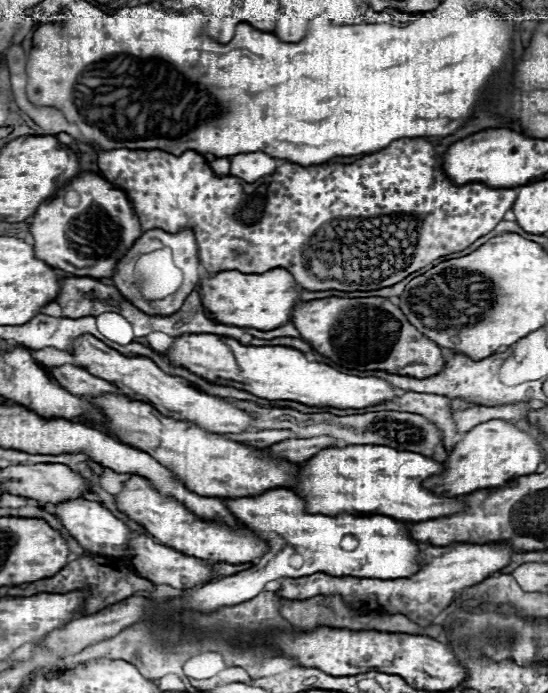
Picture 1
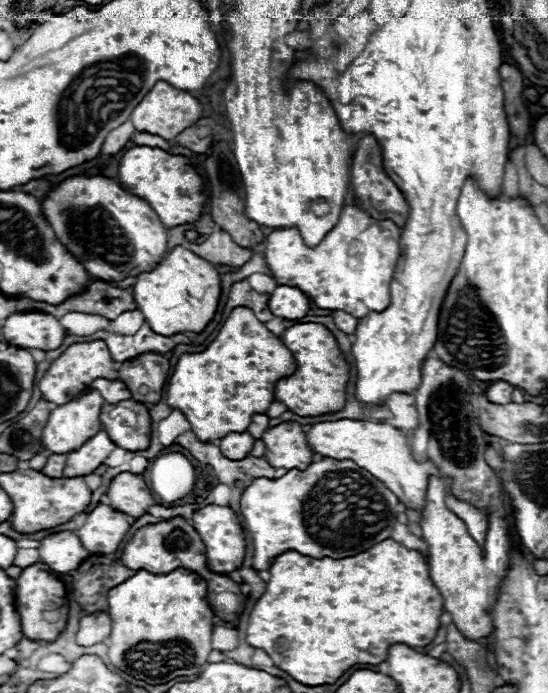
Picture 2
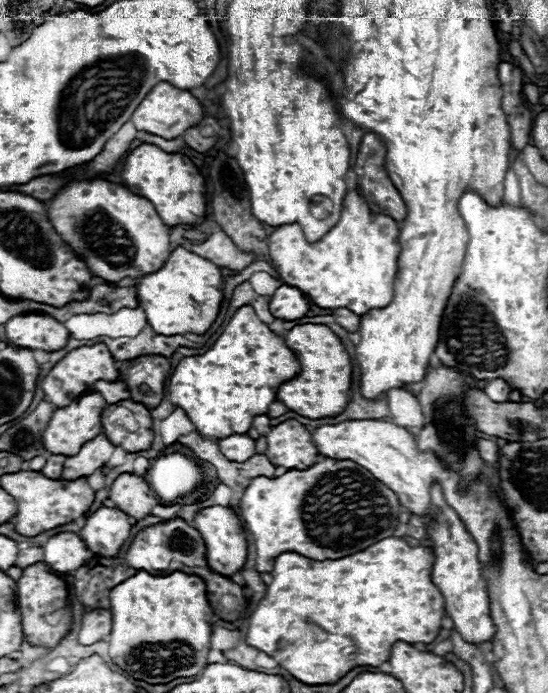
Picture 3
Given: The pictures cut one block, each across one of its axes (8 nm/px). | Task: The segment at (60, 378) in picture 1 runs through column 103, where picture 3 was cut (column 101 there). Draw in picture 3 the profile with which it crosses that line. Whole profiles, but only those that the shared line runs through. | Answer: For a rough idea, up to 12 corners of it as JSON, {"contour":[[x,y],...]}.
{"contour":[[98,380],[92,384],[108,404],[130,400],[124,382]]}

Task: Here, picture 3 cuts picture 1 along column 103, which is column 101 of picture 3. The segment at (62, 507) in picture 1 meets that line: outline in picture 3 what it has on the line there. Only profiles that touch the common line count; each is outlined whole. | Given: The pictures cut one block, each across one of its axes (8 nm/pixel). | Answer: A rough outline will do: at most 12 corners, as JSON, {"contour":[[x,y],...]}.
{"contour":[[98,508],[78,532],[88,550],[114,556],[130,536],[130,516]]}

